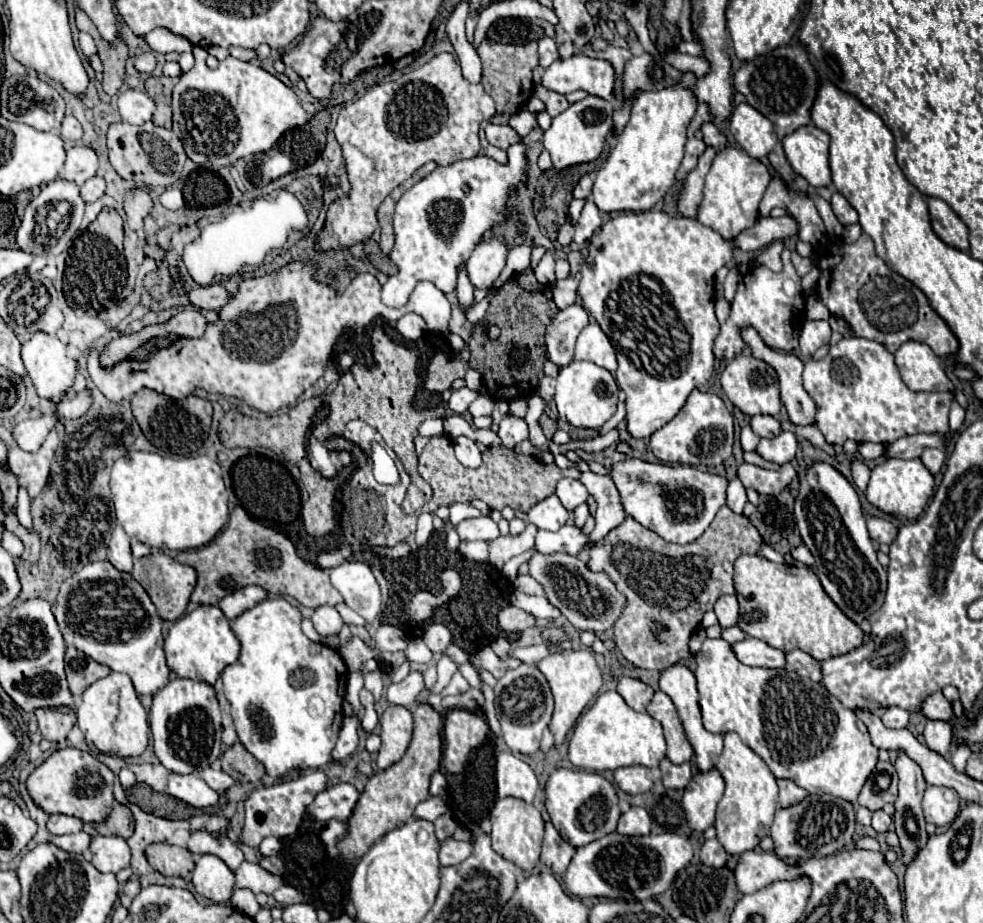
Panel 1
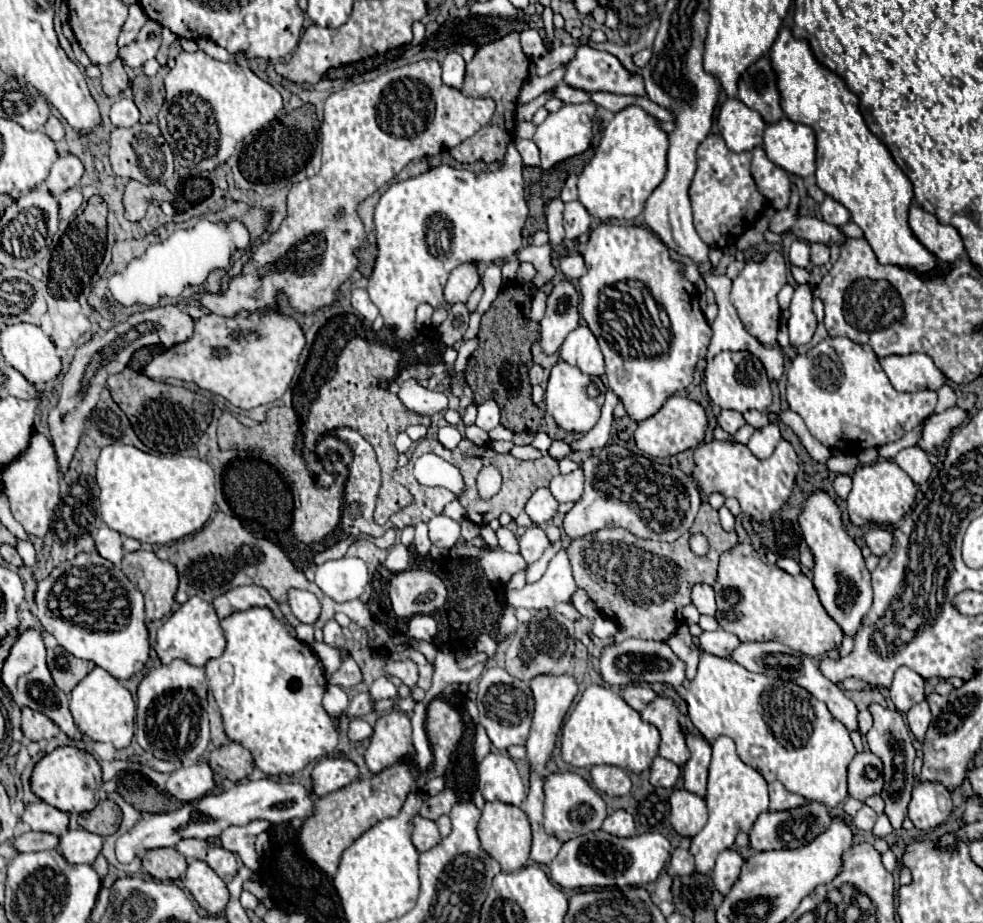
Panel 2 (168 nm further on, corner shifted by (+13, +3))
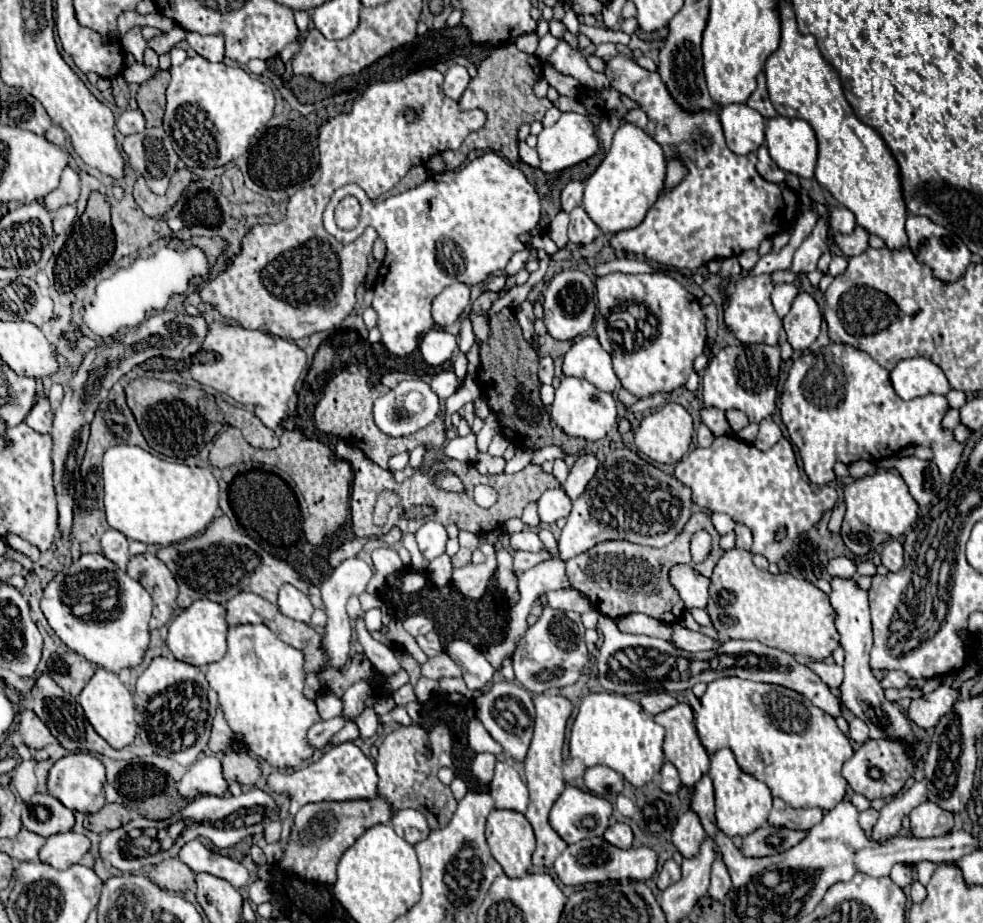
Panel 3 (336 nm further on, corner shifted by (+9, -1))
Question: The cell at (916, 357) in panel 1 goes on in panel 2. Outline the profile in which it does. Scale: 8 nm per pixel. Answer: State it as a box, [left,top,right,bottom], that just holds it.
[880,354,946,392]

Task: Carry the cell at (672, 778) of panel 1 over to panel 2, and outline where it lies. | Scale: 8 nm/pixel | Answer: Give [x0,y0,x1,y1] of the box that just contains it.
[650,756,680,788]

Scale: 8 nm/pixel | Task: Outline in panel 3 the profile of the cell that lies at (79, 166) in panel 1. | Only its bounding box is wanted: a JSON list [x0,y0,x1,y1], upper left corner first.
[44,166,80,210]

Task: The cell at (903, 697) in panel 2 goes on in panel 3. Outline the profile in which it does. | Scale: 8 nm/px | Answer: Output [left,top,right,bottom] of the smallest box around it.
[880,670,910,690]

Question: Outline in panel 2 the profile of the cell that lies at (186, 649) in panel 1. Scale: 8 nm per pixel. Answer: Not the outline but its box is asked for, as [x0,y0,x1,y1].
[154,596,226,666]

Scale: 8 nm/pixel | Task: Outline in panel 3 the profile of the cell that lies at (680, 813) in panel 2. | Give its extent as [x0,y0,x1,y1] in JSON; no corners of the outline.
[672,810,706,858]

